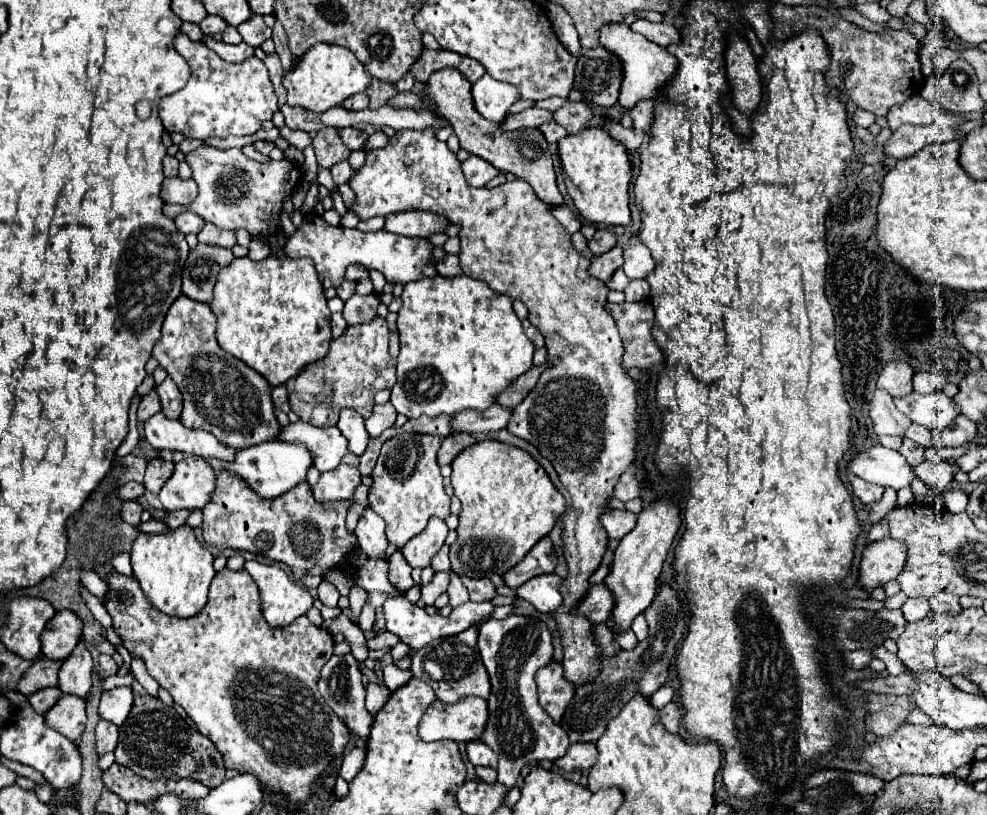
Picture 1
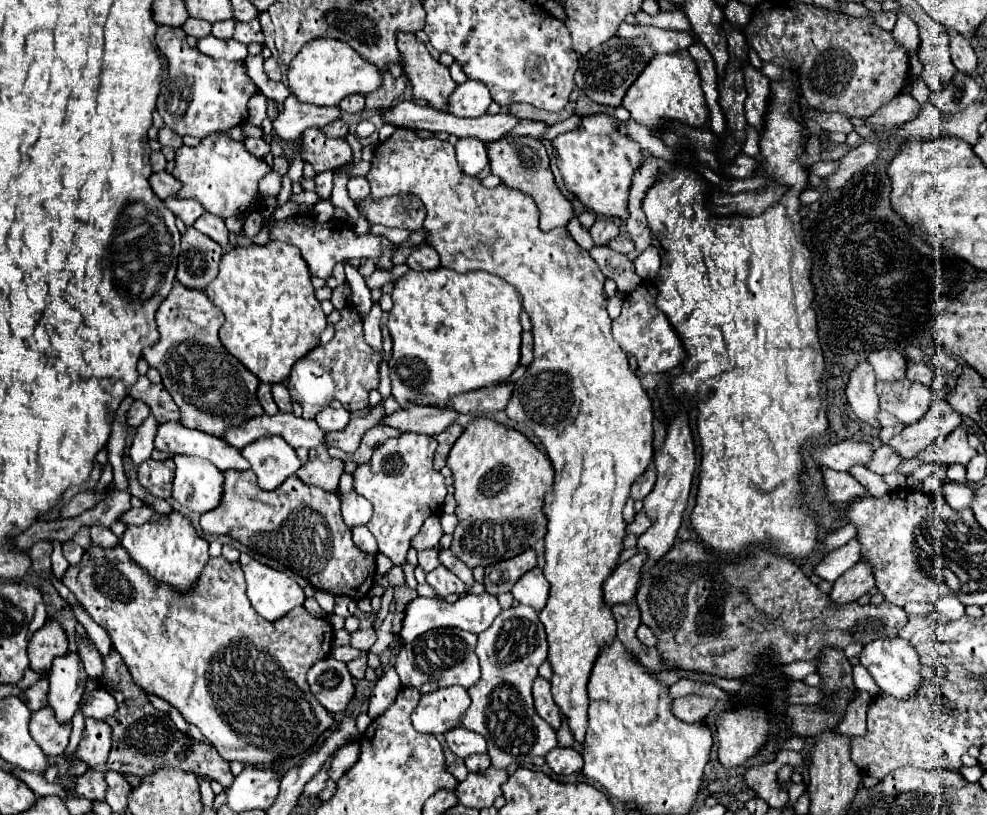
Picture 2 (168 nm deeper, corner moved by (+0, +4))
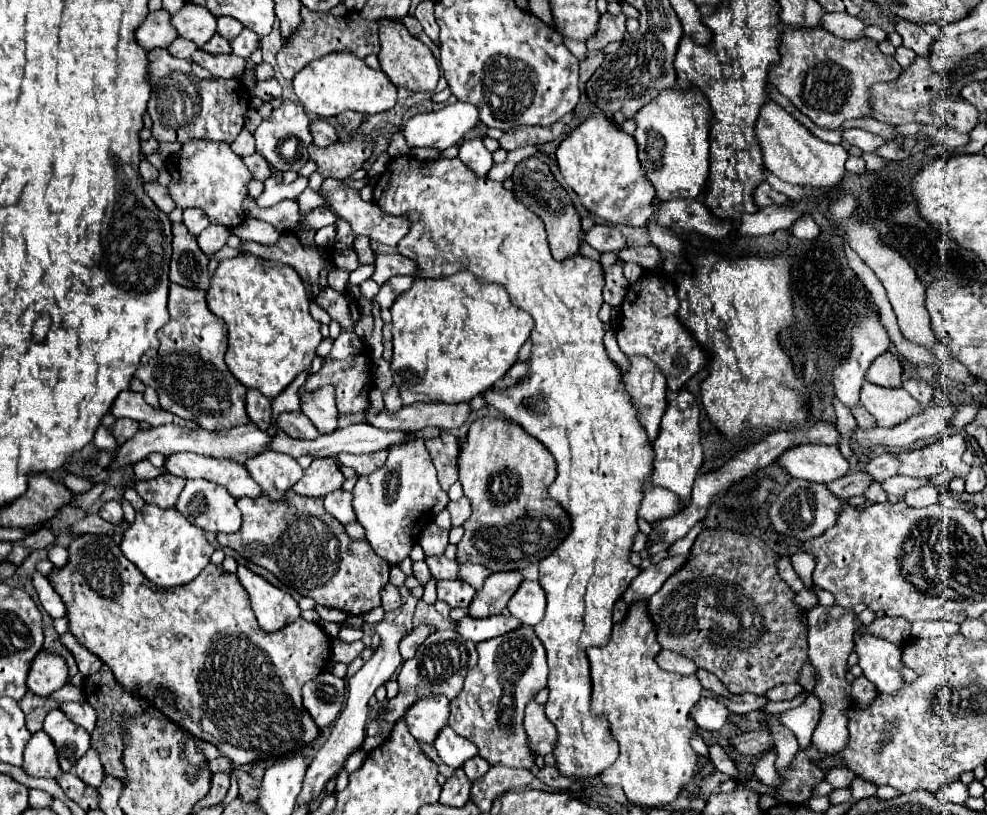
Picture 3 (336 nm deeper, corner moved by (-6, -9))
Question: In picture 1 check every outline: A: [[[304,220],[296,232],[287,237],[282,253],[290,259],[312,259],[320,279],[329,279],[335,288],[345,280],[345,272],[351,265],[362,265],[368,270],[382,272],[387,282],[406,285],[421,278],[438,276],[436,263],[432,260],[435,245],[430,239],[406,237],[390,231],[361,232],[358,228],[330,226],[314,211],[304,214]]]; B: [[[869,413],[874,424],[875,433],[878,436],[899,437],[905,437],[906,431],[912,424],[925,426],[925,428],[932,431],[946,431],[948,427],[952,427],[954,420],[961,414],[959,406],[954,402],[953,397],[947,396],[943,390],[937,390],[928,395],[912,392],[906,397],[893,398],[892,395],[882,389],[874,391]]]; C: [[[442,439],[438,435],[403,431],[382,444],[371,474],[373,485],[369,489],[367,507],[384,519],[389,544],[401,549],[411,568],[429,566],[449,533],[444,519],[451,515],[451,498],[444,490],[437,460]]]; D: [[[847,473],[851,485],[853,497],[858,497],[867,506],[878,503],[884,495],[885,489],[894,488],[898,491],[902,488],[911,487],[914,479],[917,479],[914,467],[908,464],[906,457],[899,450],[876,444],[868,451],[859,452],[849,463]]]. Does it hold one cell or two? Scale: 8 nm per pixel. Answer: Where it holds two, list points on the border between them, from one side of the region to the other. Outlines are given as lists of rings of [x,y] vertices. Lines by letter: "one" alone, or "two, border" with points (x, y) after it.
A: one
B: two, border (893, 398), (894, 404), (913, 423)
C: two, border (443, 519), (432, 516), (426, 525), (400, 548)
D: two, border (849, 473), (855, 473), (859, 477), (876, 483), (884, 489)

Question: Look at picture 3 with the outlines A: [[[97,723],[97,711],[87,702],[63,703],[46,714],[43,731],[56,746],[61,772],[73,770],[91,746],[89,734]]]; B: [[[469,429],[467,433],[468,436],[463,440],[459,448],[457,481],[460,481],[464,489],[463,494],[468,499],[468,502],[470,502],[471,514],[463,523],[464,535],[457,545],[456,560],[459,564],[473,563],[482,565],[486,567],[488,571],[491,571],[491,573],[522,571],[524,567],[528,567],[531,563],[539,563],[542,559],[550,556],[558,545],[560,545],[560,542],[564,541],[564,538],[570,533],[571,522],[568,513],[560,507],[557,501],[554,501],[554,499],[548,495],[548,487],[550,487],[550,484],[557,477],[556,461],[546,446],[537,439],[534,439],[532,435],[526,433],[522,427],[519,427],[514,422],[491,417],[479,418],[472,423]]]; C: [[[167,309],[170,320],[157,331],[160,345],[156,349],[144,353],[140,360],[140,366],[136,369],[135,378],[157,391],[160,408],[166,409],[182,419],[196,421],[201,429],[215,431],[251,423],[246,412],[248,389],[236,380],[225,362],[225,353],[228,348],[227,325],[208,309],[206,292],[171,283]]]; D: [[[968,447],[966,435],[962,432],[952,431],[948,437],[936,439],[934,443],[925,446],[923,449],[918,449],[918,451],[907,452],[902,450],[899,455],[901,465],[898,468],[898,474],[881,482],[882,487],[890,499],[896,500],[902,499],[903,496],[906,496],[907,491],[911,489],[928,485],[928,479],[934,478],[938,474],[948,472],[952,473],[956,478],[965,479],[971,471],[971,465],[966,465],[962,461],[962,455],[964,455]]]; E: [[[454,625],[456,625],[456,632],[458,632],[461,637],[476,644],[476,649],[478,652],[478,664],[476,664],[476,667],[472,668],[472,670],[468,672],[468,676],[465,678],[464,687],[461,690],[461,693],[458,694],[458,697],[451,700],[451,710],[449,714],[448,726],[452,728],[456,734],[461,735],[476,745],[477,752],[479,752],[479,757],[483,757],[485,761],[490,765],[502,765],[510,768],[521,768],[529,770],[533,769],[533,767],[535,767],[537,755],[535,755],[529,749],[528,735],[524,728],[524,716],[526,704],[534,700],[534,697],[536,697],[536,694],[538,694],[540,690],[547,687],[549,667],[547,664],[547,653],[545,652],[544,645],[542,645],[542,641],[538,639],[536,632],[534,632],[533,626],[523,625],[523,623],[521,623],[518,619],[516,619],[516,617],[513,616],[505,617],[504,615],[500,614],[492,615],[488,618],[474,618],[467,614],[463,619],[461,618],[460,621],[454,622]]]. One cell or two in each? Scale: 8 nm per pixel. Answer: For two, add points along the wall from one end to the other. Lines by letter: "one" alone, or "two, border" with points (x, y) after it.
A: two, border (60, 708), (71, 720), (89, 733)
B: one
C: one
D: two, border (898, 474), (925, 477), (927, 479)
E: two, border (522, 625), (499, 635), (476, 644)

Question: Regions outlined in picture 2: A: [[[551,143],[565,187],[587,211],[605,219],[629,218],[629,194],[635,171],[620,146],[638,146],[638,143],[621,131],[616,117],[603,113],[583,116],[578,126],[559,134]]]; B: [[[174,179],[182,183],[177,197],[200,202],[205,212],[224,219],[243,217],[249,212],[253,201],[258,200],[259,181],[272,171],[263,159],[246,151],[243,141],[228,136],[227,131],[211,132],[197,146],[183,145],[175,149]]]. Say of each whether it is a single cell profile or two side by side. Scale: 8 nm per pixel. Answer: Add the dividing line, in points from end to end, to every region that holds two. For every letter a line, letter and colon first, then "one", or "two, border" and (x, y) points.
A: one
B: one

